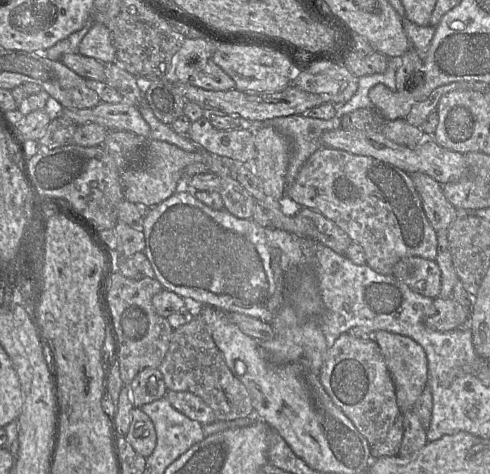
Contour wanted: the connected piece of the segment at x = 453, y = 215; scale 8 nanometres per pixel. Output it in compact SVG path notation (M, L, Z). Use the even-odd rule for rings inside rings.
M415 172L409 175L431 226L436 232L447 230L458 216L456 208L444 195L443 185L424 173Z

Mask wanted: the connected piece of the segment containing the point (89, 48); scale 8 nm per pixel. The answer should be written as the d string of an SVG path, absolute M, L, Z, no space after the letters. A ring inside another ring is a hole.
M96 21L81 40L78 53L103 63L115 62L116 49L109 29Z

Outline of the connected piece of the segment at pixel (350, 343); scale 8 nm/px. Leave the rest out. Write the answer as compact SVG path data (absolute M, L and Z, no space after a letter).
M348 333L341 334L326 353L319 379L332 401L353 422L369 444L381 440L401 413L395 386L380 347L373 340L359 340Z

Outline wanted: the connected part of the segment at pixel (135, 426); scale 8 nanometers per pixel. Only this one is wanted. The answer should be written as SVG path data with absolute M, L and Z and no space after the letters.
M140 408L131 411L131 423L125 436L134 450L147 458L154 451L157 444L157 434L152 420Z

